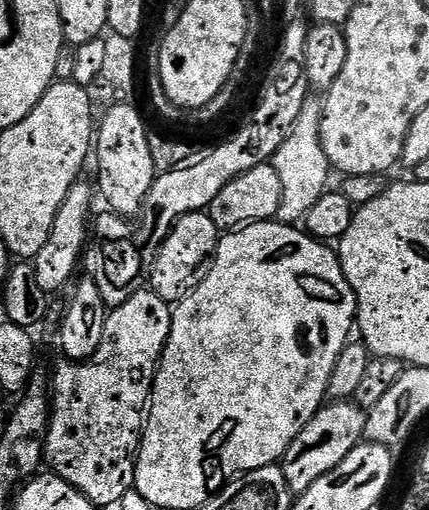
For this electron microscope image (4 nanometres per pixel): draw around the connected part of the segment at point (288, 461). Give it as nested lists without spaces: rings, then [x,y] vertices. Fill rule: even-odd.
[[[331,402],[320,408],[315,419],[308,422],[301,434],[297,434],[297,438],[281,461],[291,492],[300,494],[309,490],[313,482],[317,482],[322,475],[328,474],[335,466],[340,465],[364,439],[366,421],[366,411],[354,402]]]

